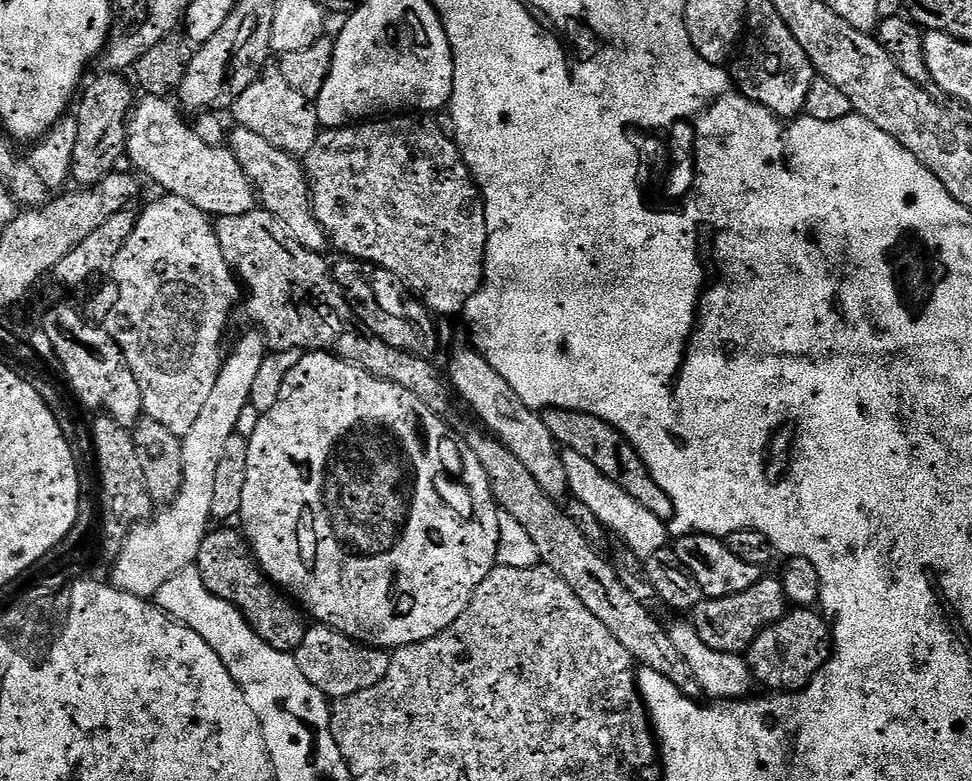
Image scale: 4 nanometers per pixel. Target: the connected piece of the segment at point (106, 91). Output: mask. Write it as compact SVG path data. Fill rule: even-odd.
M107 70L101 73L89 88L87 85L79 93L78 103L75 105L77 108L74 108L78 122L78 142L74 144L71 179L77 180L77 185L80 186L96 184L102 177L117 171L119 164L116 163L120 156L122 160L128 147L128 122L138 103L137 89L129 77L129 81L127 80L127 75Z

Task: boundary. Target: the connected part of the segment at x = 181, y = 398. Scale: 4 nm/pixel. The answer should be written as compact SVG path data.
M161 195L161 200L156 200L143 213L137 215L134 234L126 238L126 246L122 246L122 254L118 254L116 261L112 263L110 276L116 282L121 298L118 299L118 306L114 312L106 318L103 327L107 328L110 338L118 342L134 378L138 378L138 386L142 390L144 399L144 416L154 422L162 422L166 430L170 430L174 435L183 438L194 426L194 421L198 419L198 414L202 414L202 406L206 406L206 398L210 398L210 392L214 390L214 384L220 374L222 365L222 354L220 356L220 343L224 340L224 327L228 324L228 315L232 312L232 307L236 304L236 295L241 295L242 288L238 283L238 277L231 264L226 262L225 255L222 254L222 246L216 237L216 230L213 221L207 212L198 210L186 198L177 196Z

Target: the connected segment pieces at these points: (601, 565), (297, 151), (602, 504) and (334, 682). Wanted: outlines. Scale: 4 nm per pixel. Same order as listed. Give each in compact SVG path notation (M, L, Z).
M477 429L464 438L465 445L482 462L483 469L491 479L492 495L499 507L518 522L522 522L530 538L534 538L541 561L556 571L574 590L574 594L578 594L578 598L582 598L586 610L590 610L590 614L594 614L610 630L610 634L614 634L614 638L618 638L618 642L626 646L637 665L658 670L688 696L699 697L702 691L698 678L694 678L694 670L690 670L686 658L682 658L678 651L678 646L670 642L667 627L663 623L660 625L652 617L655 616L653 609L642 606L642 602L634 598L622 576L620 580L615 566L604 560L603 554L600 553L603 551L597 550L584 537L584 532L570 519L567 511L547 496L546 491L538 486L534 475L526 470L524 464L493 435L483 429Z
M279 70L265 71L253 84L246 86L238 102L232 104L230 115L239 127L254 130L254 134L266 138L270 146L278 146L278 150L297 158L307 156L310 146L314 146L322 131L313 101L298 94L298 90L282 78Z
M564 448L560 456L562 465L566 468L569 493L576 500L585 503L593 511L594 518L598 518L598 522L602 522L613 537L621 536L625 546L640 559L640 562L646 562L654 554L658 554L658 550L669 547L670 528L665 521L658 518L658 514L646 510L642 502L626 494L626 490L618 486L618 482L604 474L594 462L590 462L590 458L578 454L578 450Z
M321 623L309 627L306 638L302 638L302 646L296 648L294 655L298 666L302 666L302 674L306 674L306 678L333 701L345 700L350 694L378 686L378 682L386 678L386 670L390 670L392 661L385 649L354 640L345 632Z

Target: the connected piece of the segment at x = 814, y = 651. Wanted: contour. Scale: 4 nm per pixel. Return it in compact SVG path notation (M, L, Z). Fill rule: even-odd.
M793 607L784 613L781 620L763 628L746 649L746 659L752 667L753 677L768 687L765 689L776 694L796 692L806 687L814 674L822 670L824 663L831 660L834 645L829 621L819 611L814 611L811 607Z

